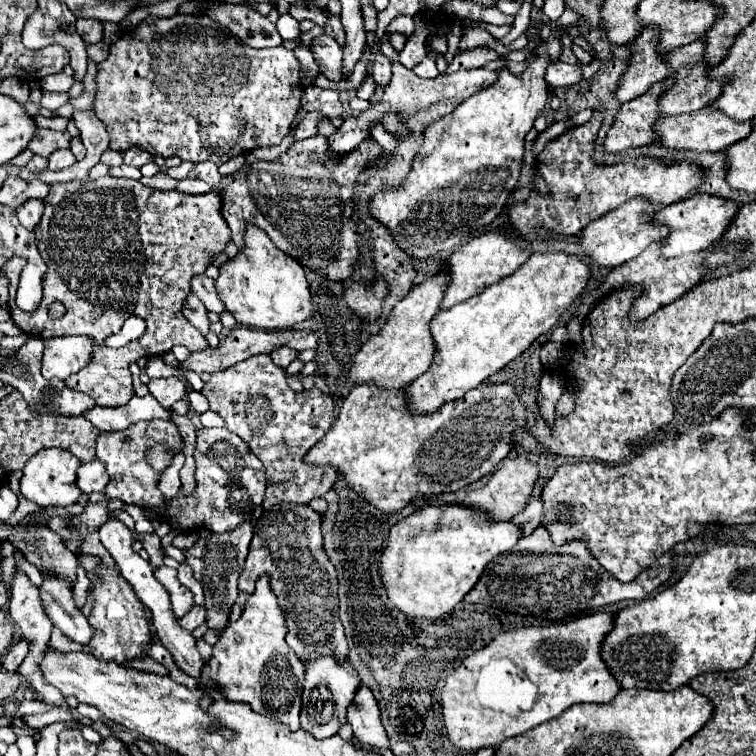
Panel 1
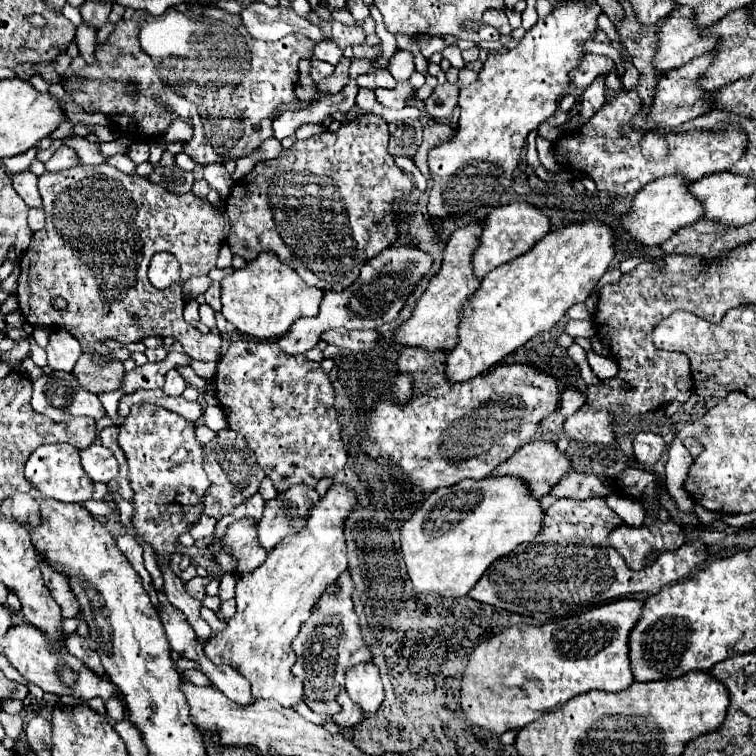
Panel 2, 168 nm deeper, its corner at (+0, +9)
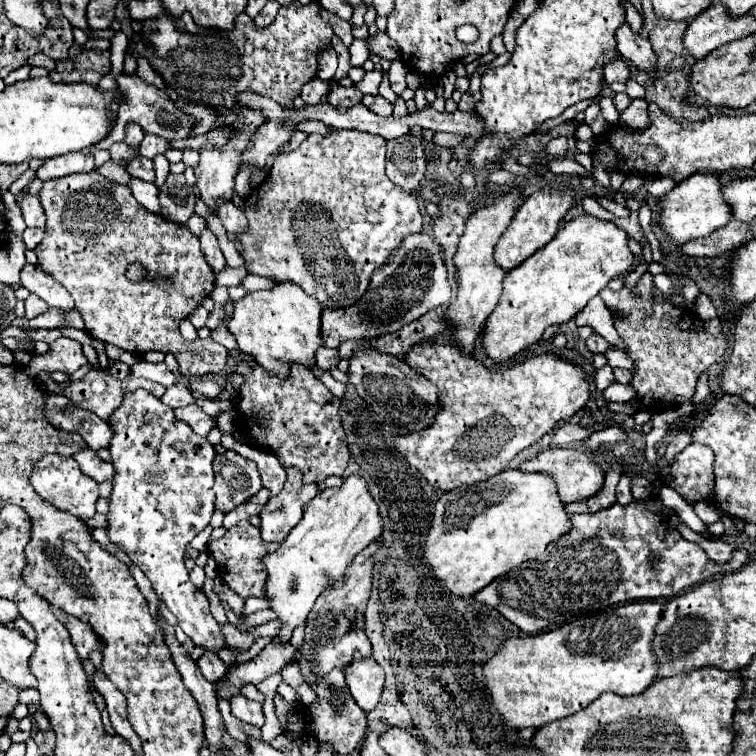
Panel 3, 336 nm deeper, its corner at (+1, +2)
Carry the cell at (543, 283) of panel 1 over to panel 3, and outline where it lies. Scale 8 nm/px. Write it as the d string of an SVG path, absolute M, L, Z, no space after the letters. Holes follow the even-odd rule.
M580 215L572 221L568 221L556 233L556 237L544 249L540 249L540 253L534 253L528 261L524 261L524 265L518 265L516 269L512 269L508 273L508 277L504 279L504 293L500 297L500 303L492 311L492 315L488 317L486 327L484 327L482 343L484 343L486 355L494 363L500 363L500 361L514 357L528 345L540 341L546 327L562 325L562 323L568 323L570 319L574 319L574 315L578 311L582 311L586 307L586 303L608 285L610 279L624 275L634 265L634 261L636 261L636 257L628 247L626 231L616 227L612 221L596 219L592 215Z

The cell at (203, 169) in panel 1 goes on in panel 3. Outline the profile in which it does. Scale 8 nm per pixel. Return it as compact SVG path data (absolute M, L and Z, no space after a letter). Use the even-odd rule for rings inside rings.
M218 201L218 217L230 235L242 235L248 229L246 215L232 201Z

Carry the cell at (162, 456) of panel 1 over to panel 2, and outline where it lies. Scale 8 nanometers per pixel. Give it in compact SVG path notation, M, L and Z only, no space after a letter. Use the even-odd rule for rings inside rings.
M133 406L121 424L121 448L129 464L129 480L135 490L135 532L157 552L157 562L169 560L181 532L201 514L201 500L209 488L203 470L203 446L195 440L195 424L159 406Z

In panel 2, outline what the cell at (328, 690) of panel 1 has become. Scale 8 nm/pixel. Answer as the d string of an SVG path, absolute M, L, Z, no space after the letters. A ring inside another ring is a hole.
M343 572L337 580L341 592L339 594L325 592L317 608L313 610L309 622L301 626L299 636L293 640L293 650L297 656L293 664L293 672L303 682L305 700L321 700L321 702L335 700L343 688L341 684L345 684L347 668L371 662L371 652L369 648L365 648L361 640L361 632L357 628L357 614L351 602L351 592L353 592L351 576Z

